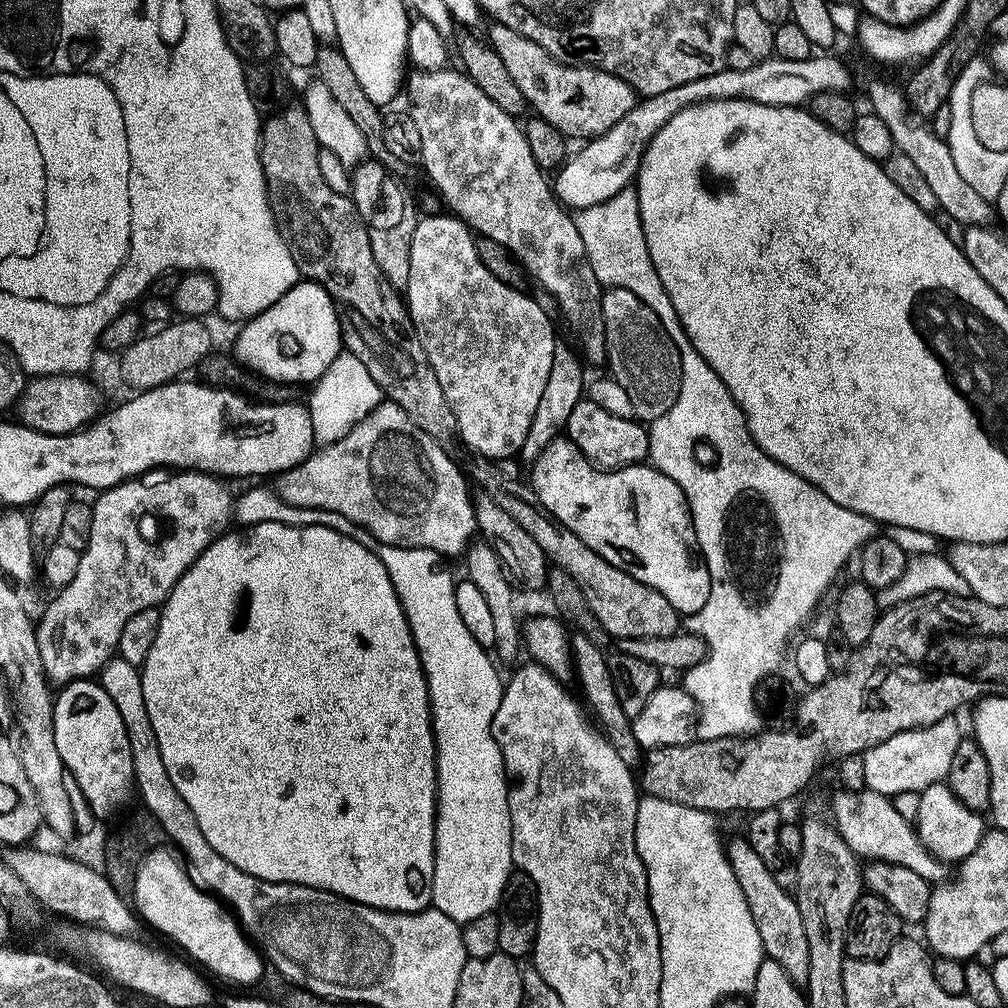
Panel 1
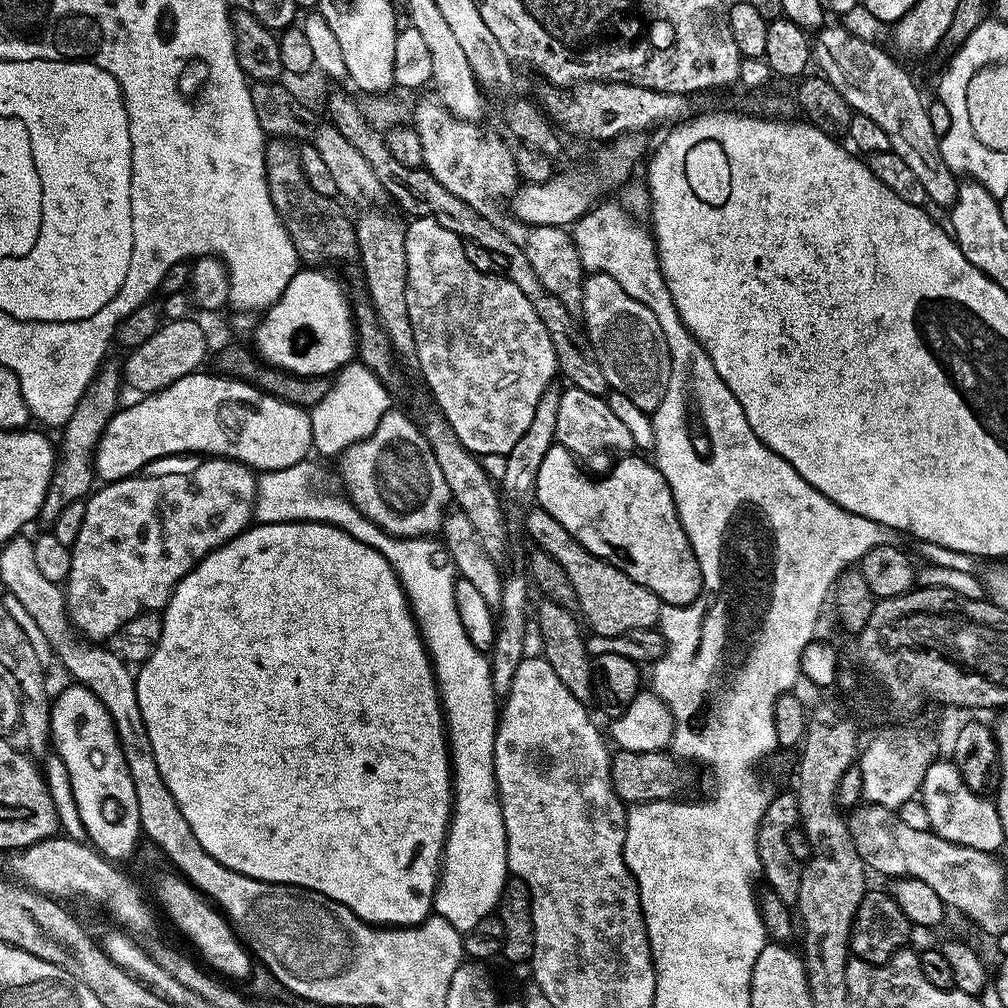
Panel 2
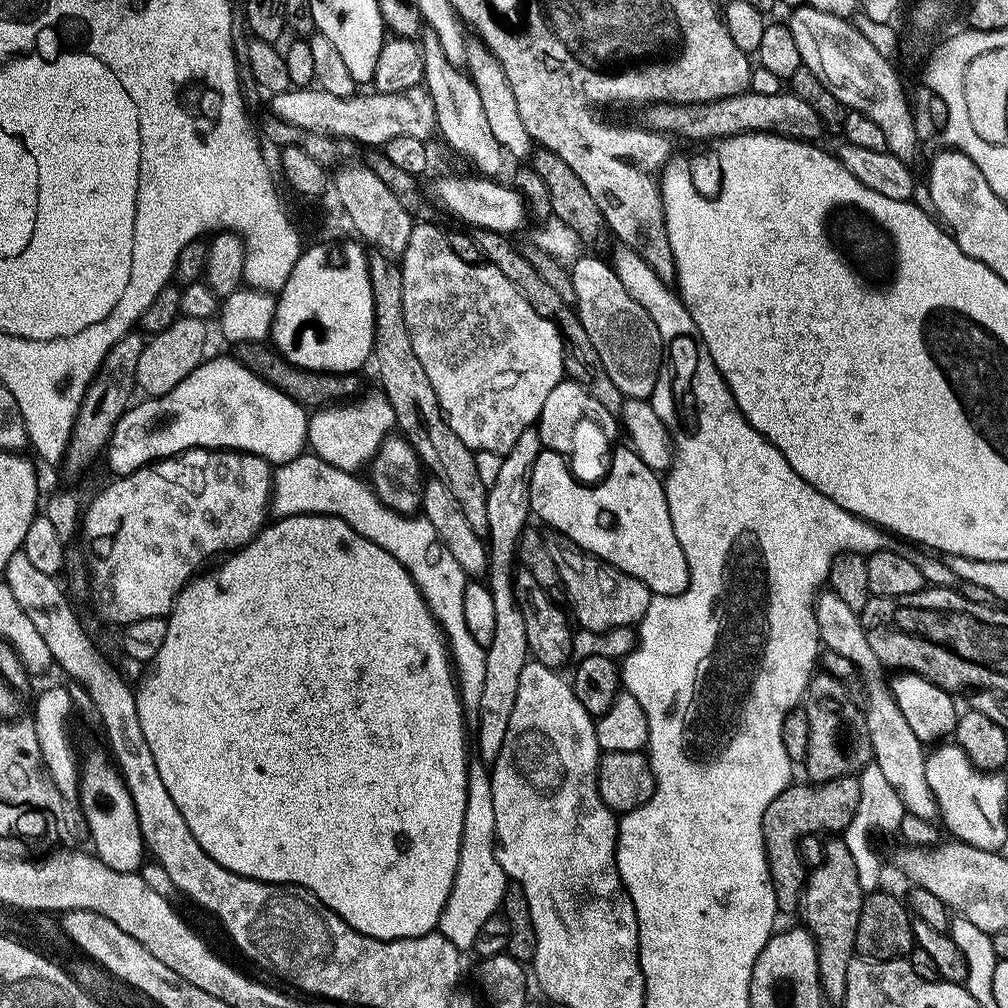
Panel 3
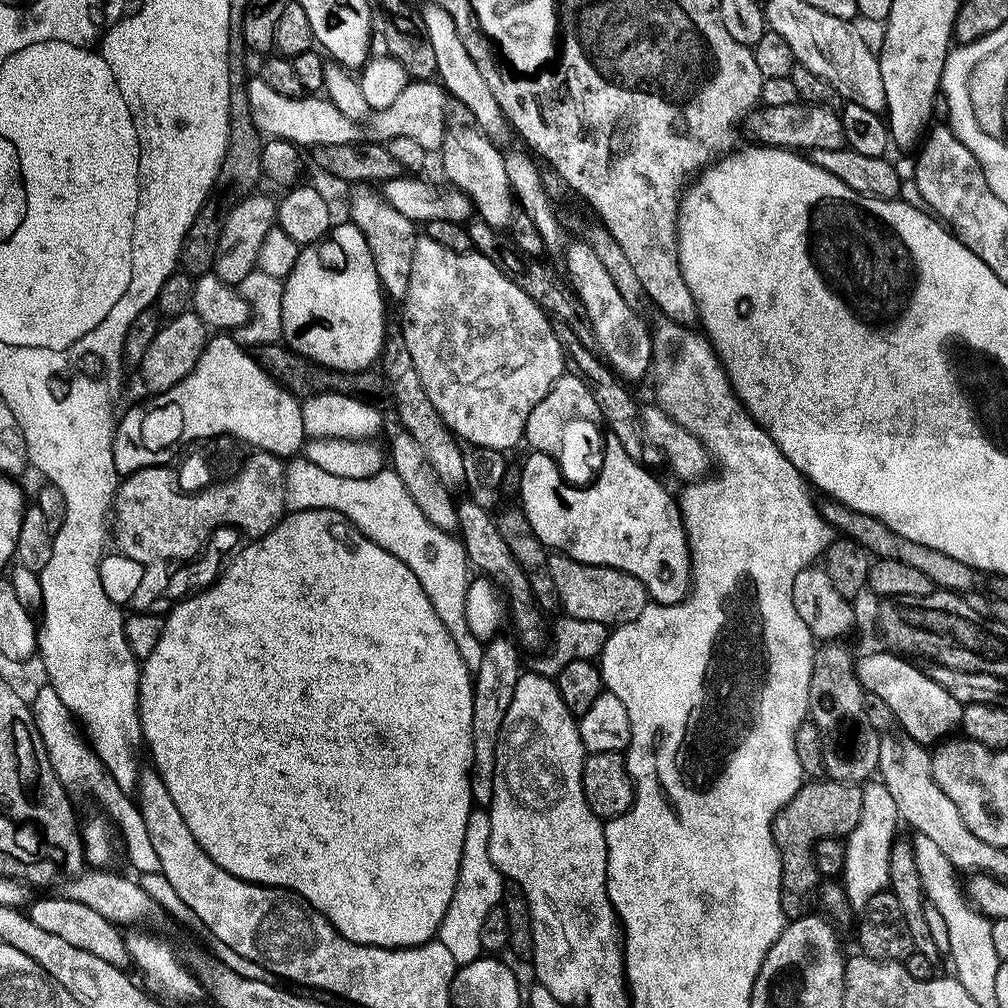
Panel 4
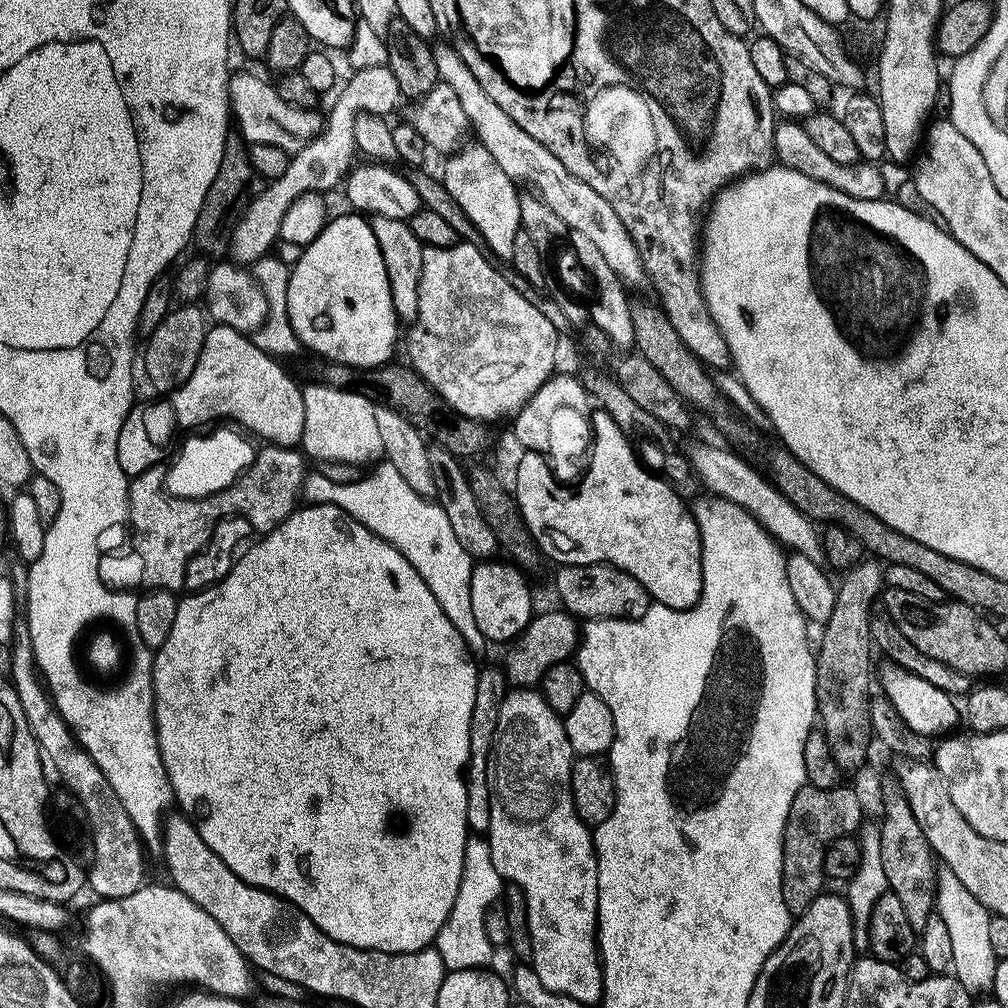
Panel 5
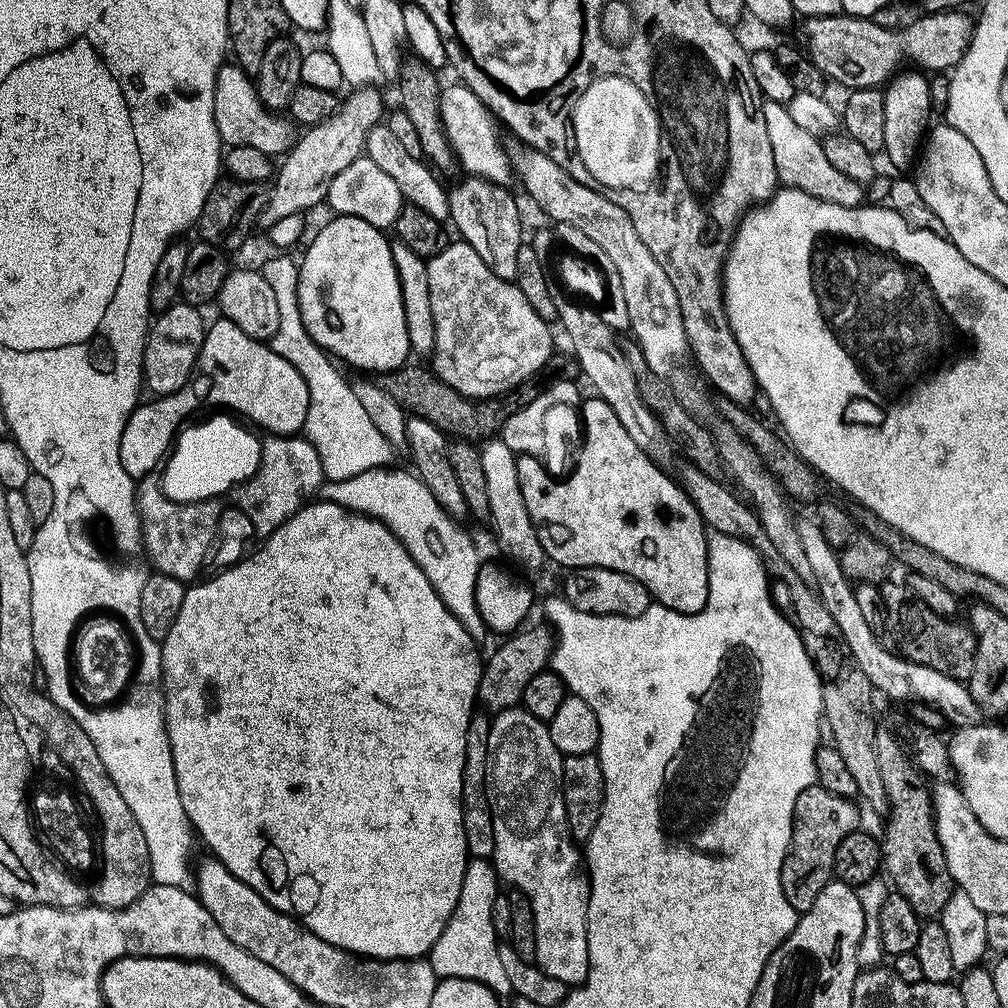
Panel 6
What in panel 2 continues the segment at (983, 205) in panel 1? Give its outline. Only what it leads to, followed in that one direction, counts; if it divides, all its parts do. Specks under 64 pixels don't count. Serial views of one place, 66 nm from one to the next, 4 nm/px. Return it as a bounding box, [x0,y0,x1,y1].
[814,26,960,209]

